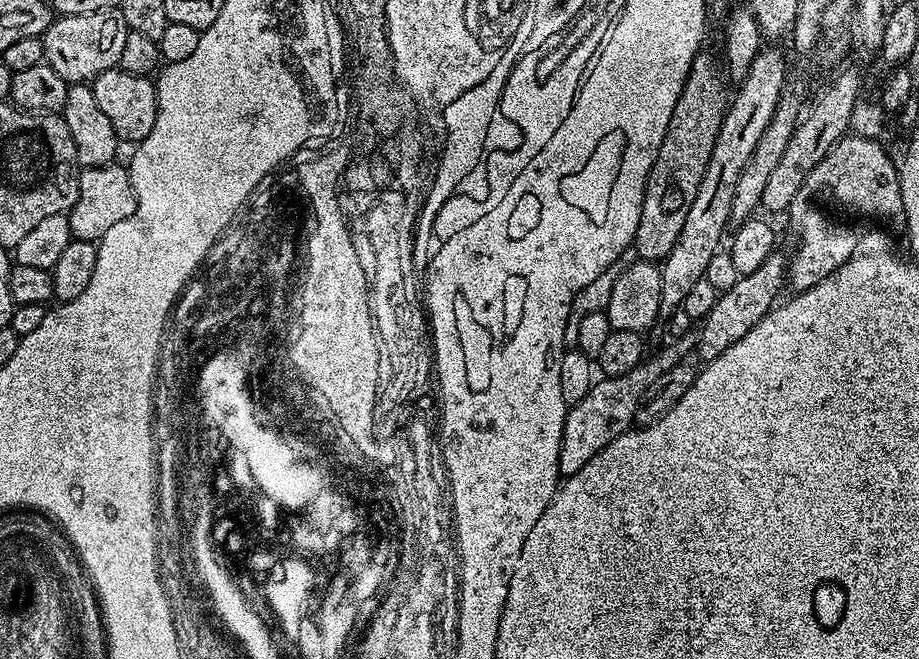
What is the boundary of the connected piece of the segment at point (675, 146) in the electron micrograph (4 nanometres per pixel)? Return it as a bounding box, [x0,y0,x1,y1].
[634,50,730,262]

